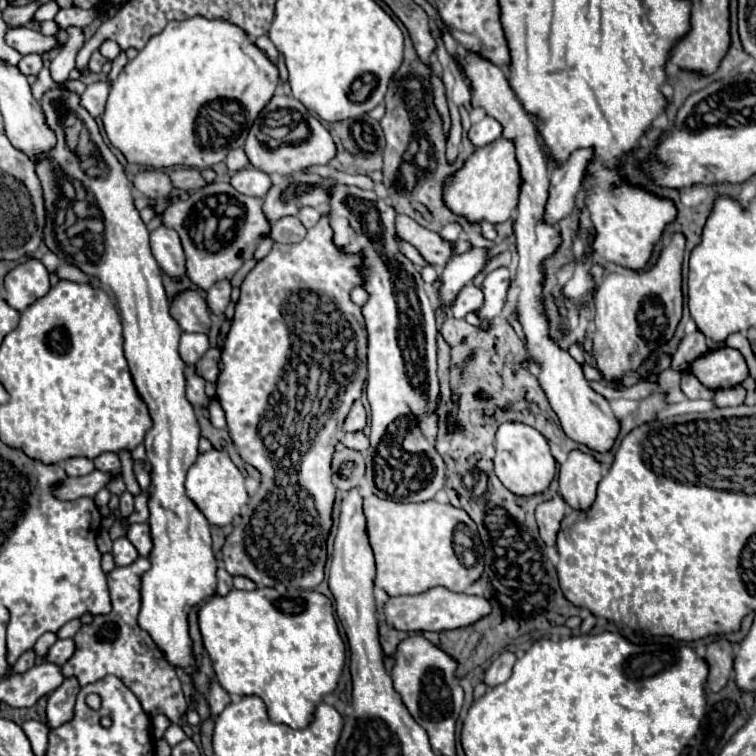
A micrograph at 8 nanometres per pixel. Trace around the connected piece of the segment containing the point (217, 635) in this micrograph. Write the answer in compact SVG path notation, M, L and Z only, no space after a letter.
M256 588L252 592L232 590L228 596L212 596L198 612L198 626L222 688L230 696L262 698L272 722L306 728L322 698L338 686L346 662L346 646L338 634L332 602L316 590L298 590L296 596L288 596L276 588Z

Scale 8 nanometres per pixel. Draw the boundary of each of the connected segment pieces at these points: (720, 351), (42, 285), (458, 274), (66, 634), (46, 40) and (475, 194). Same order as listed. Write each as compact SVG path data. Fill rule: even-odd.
M720 346L716 350L708 350L704 356L696 358L688 370L712 390L734 388L748 376L748 366L744 356L730 346Z
M26 258L16 264L4 278L6 300L16 310L26 310L36 298L42 298L50 290L48 270L36 258Z
M470 248L464 254L452 256L440 270L440 288L438 288L438 300L442 302L442 308L450 308L460 290L474 280L478 272L482 272L488 264L488 250L486 248Z
M74 618L74 620L66 622L66 624L58 630L58 638L72 638L80 626L82 626L82 622L80 622L78 618Z
M10 28L6 32L8 46L16 48L20 54L44 54L52 50L60 50L62 44L56 36L44 36L40 30L34 28Z
M498 138L492 144L476 150L462 170L456 172L454 178L448 180L444 188L444 200L454 214L466 216L470 222L488 220L492 224L504 222L510 218L512 210L518 206L520 196L520 166L516 162L514 142L508 138Z

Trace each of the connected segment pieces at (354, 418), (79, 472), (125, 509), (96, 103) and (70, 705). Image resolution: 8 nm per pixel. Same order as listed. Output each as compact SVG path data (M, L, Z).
M360 400L354 402L350 414L346 416L346 422L344 422L344 430L346 432L354 432L354 430L364 430L366 426L366 412L364 412L364 406Z
M68 458L62 462L62 468L68 476L84 476L94 470L94 462L90 458Z
M124 492L120 496L120 512L122 512L122 518L128 518L134 510L134 496L130 492Z
M96 82L96 84L90 84L86 88L86 92L82 94L82 106L94 116L102 116L104 114L104 108L106 108L106 98L110 94L110 84L108 82Z
M66 678L66 680L48 696L46 716L48 716L48 726L50 726L50 728L62 726L64 722L70 722L70 720L72 720L78 690L80 690L80 686L78 686L76 678Z

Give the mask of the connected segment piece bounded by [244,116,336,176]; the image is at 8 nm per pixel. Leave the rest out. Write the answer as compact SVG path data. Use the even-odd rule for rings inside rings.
M306 116L306 124L308 124L308 138L304 142L298 142L298 144L282 144L274 150L270 150L264 142L258 140L256 132L252 130L246 144L244 144L244 150L246 150L246 156L250 160L250 164L266 174L280 174L280 176L292 176L294 172L300 172L304 168L310 168L310 166L324 166L328 164L334 156L336 156L336 150L334 150L334 142L332 142L332 136L330 132L320 124L318 118L314 116Z

